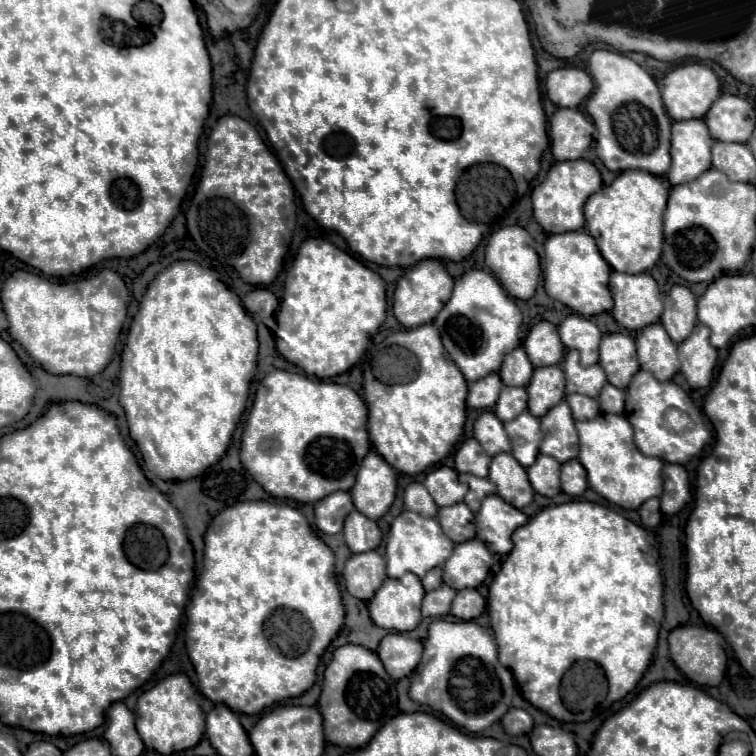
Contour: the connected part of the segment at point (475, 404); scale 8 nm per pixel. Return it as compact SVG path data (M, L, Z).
M490 374L490 376L482 378L482 380L470 382L466 404L470 408L492 408L496 404L496 398L498 398L502 386L504 384L500 382L498 374Z

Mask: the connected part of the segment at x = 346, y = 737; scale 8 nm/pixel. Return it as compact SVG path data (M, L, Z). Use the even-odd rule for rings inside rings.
M344 644L334 650L332 662L324 670L318 710L324 718L324 734L328 742L346 748L366 746L376 730L398 714L396 682L386 674L376 652L364 646Z

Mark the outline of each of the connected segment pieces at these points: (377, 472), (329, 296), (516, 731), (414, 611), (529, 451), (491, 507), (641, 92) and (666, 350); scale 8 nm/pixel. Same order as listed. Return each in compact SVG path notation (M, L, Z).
M370 452L360 464L356 484L350 490L356 510L378 520L388 512L396 498L396 472L376 452Z
M308 238L298 248L298 256L284 284L276 313L276 348L284 358L296 358L296 366L306 374L330 378L350 370L364 356L370 336L378 332L384 316L386 284L380 274L332 242Z
M510 708L508 714L504 714L502 718L502 726L510 736L528 734L532 730L532 716L522 708Z
M404 574L402 578L388 578L374 598L368 602L370 618L376 626L386 630L408 632L420 622L420 604L424 588L416 574Z
M528 410L520 414L520 418L514 418L512 422L504 424L506 434L510 436L512 442L512 456L524 466L532 466L532 462L538 456L538 446L542 440L540 434L540 420L532 416Z
M500 496L484 498L476 514L476 536L492 550L492 554L508 554L512 550L512 532L528 520L524 512L508 506Z
M596 50L588 62L596 88L588 98L586 112L598 130L598 158L612 172L640 168L664 176L668 170L668 138L672 120L664 112L658 84L642 66L618 52Z
M652 324L640 330L636 336L636 348L640 368L654 374L660 382L670 380L680 370L676 344L668 338L660 324Z

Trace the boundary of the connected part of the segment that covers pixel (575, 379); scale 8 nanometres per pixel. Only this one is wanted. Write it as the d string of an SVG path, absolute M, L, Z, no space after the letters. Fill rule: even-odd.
M568 350L564 360L560 362L566 376L566 396L568 394L584 394L596 398L606 384L606 374L600 364L582 366L578 350Z

